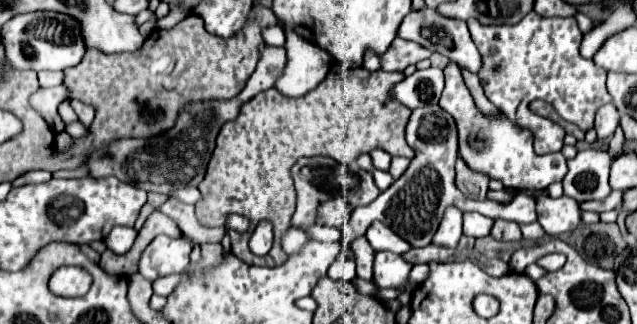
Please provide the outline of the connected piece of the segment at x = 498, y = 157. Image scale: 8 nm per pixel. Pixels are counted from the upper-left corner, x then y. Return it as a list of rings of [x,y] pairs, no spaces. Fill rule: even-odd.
[[[450,62],[444,70],[444,76],[446,76],[446,86],[438,104],[456,122],[458,156],[466,162],[470,170],[486,174],[490,180],[500,180],[504,188],[514,188],[514,190],[544,190],[552,182],[560,182],[564,178],[566,158],[560,152],[538,156],[532,150],[534,134],[530,132],[530,128],[510,122],[504,114],[486,116],[476,108],[468,88],[462,82],[458,64]]]

